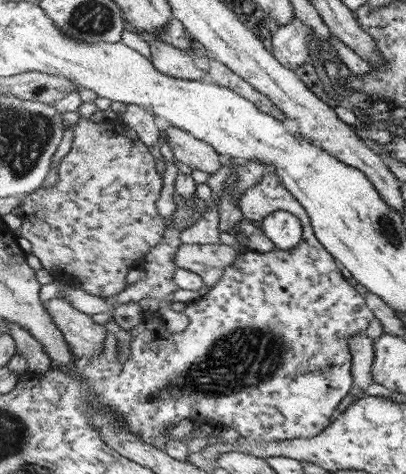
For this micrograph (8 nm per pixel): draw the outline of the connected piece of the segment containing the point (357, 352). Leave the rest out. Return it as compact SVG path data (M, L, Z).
M357 333L349 339L352 352L353 379L365 391L373 381L372 363L374 362L374 342L367 334Z

